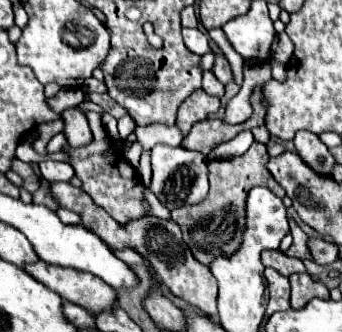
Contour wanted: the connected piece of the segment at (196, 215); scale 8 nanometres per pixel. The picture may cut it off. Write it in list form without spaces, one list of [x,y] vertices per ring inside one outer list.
[[[253,144],[243,156],[239,158],[223,158],[223,160],[209,160],[207,170],[209,170],[209,194],[203,202],[191,204],[191,206],[181,206],[171,212],[171,218],[175,224],[179,224],[183,232],[183,240],[193,252],[193,256],[205,264],[211,266],[211,262],[217,256],[231,256],[241,248],[241,238],[245,230],[245,200],[247,194],[253,186],[265,186],[281,199],[286,196],[286,192],[271,176],[267,170],[267,148],[263,144]]]

